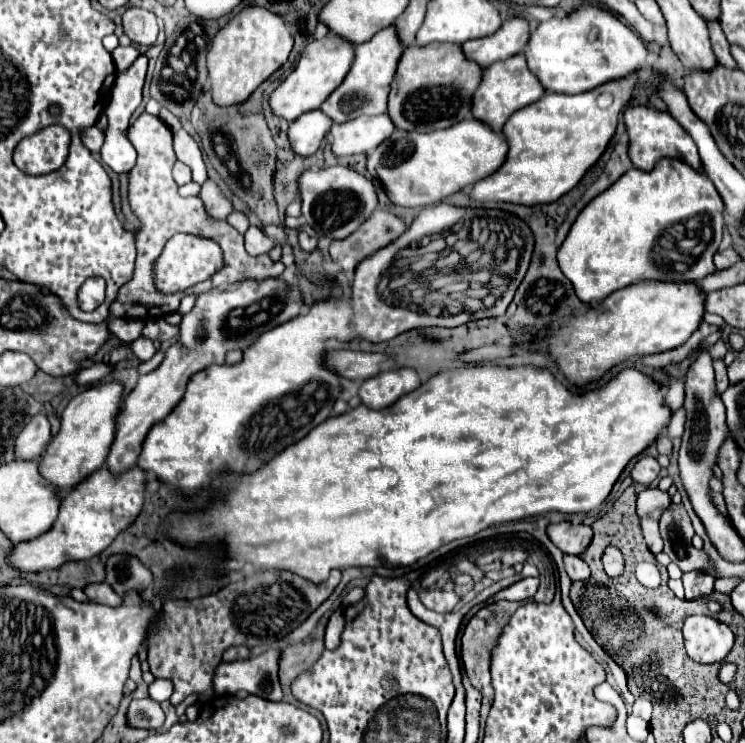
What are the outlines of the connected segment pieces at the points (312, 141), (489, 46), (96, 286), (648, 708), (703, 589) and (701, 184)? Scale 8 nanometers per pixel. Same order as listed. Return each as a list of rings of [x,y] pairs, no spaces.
[[[313,110],[313,112],[299,116],[289,126],[291,148],[299,156],[313,156],[317,152],[317,148],[321,146],[325,134],[329,132],[331,124],[333,122],[321,110]]]
[[[509,18],[503,22],[499,32],[479,40],[467,40],[467,44],[463,44],[461,48],[469,60],[475,60],[485,70],[493,62],[507,60],[509,56],[523,52],[527,40],[529,40],[527,20]]]
[[[89,278],[79,290],[79,306],[83,310],[95,310],[105,300],[105,280]]]
[[[641,697],[636,698],[631,715],[639,717],[649,723],[652,717],[652,712],[653,705],[650,700]]]
[[[687,572],[683,574],[683,586],[685,586],[685,600],[697,600],[701,596],[709,596],[713,592],[713,582],[709,574],[703,572]]]
[[[663,158],[651,172],[631,168],[611,188],[591,200],[577,216],[565,244],[557,252],[563,274],[571,280],[579,300],[597,304],[615,290],[629,286],[635,280],[695,280],[715,270],[713,254],[719,248],[725,226],[725,204],[717,188],[703,174],[675,158]]]

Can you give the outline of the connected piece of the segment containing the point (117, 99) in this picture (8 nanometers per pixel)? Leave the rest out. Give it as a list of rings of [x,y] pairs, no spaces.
[[[139,54],[139,58],[133,62],[133,66],[121,74],[117,74],[113,90],[111,90],[111,100],[105,108],[105,116],[107,116],[107,128],[105,128],[105,144],[101,148],[101,158],[103,162],[117,174],[121,172],[129,172],[135,166],[135,158],[137,152],[133,148],[133,144],[127,138],[127,128],[129,128],[129,118],[133,114],[133,110],[141,104],[141,94],[143,94],[143,84],[145,84],[145,74],[147,74],[147,56]]]

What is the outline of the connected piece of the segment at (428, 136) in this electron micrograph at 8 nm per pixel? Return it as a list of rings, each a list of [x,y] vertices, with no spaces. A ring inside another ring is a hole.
[[[471,118],[471,120],[463,120],[451,128],[445,130],[435,130],[435,132],[405,132],[405,130],[395,130],[391,134],[391,138],[387,138],[385,142],[381,142],[373,152],[369,152],[367,156],[367,170],[381,180],[389,200],[397,206],[407,206],[407,208],[415,208],[415,206],[429,206],[429,204],[437,204],[437,200],[441,202],[443,198],[451,196],[453,192],[459,192],[463,188],[467,188],[469,184],[475,184],[487,176],[491,176],[505,160],[507,156],[507,142],[501,134],[493,132],[489,126],[485,126],[483,122]]]

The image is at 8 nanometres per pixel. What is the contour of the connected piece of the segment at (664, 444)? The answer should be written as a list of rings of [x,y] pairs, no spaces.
[[[666,430],[661,433],[659,438],[657,438],[654,442],[654,446],[657,448],[659,454],[667,455],[669,457],[672,455],[673,443],[668,437]]]

